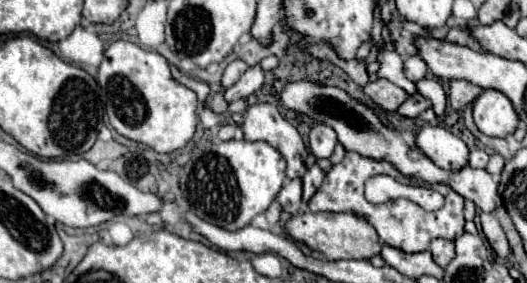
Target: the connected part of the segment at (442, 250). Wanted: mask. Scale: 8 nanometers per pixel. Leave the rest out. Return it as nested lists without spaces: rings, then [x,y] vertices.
[[[434,239],[432,241],[432,257],[438,265],[446,267],[454,257],[454,241],[448,241],[448,239]]]

